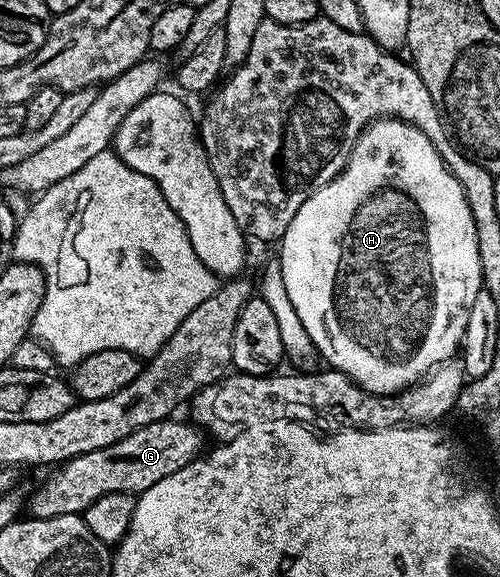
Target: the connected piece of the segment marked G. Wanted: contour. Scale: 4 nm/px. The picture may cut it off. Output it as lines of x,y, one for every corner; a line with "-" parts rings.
166,419
164,421
153,421
150,425
144,425
131,435
119,439
119,443
111,443
111,447
103,447
99,451
80,453
78,457
72,457
70,461
64,462
52,470
53,473
30,497
27,497
27,513
30,517
39,519
55,519
59,515
84,514
95,499
103,499
103,495
112,493
131,493
140,495
149,489
159,479
167,479
175,471
187,467
196,461
201,449
201,437
203,433
196,424
185,421
173,421
177,419

